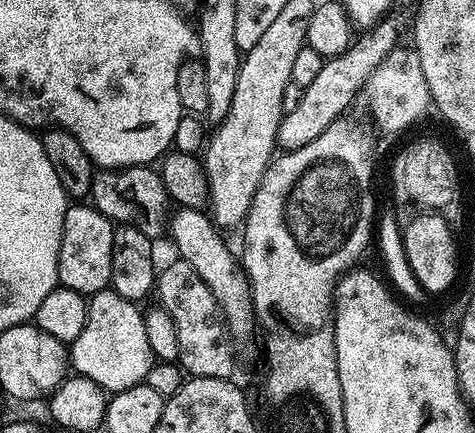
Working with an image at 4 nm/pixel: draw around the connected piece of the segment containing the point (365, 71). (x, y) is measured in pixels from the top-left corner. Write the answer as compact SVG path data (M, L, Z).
M385 19L380 24L364 31L361 37L354 39L344 52L326 59L323 70L309 87L302 89L301 100L295 109L286 112L282 117L280 129L277 132L278 147L284 151L293 151L299 146L305 146L314 141L333 122L340 119L350 106L355 96L368 85L373 71L398 47L397 28Z

